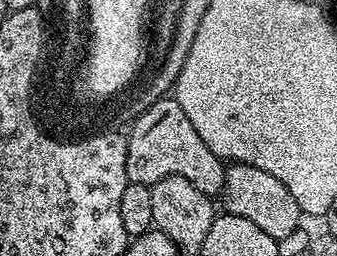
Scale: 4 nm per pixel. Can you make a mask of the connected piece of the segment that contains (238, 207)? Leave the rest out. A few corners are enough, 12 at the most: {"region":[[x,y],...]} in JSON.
{"region":[[227,165],[220,206],[283,240],[304,218],[276,176]]}

